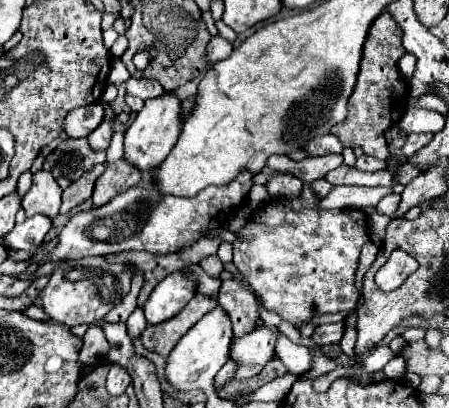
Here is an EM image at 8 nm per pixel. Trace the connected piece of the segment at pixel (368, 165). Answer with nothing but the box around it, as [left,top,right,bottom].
[356,155,386,171]

